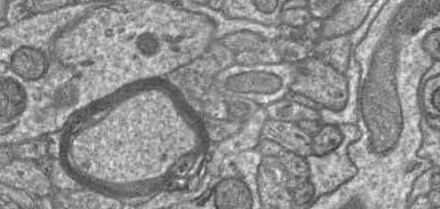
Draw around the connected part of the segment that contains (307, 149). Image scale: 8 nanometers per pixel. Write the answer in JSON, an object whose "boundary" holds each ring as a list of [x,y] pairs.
{"boundary":[[[268,119],[262,128],[261,139],[272,140],[285,150],[303,158],[313,154],[313,137],[300,129],[296,123]]]}

